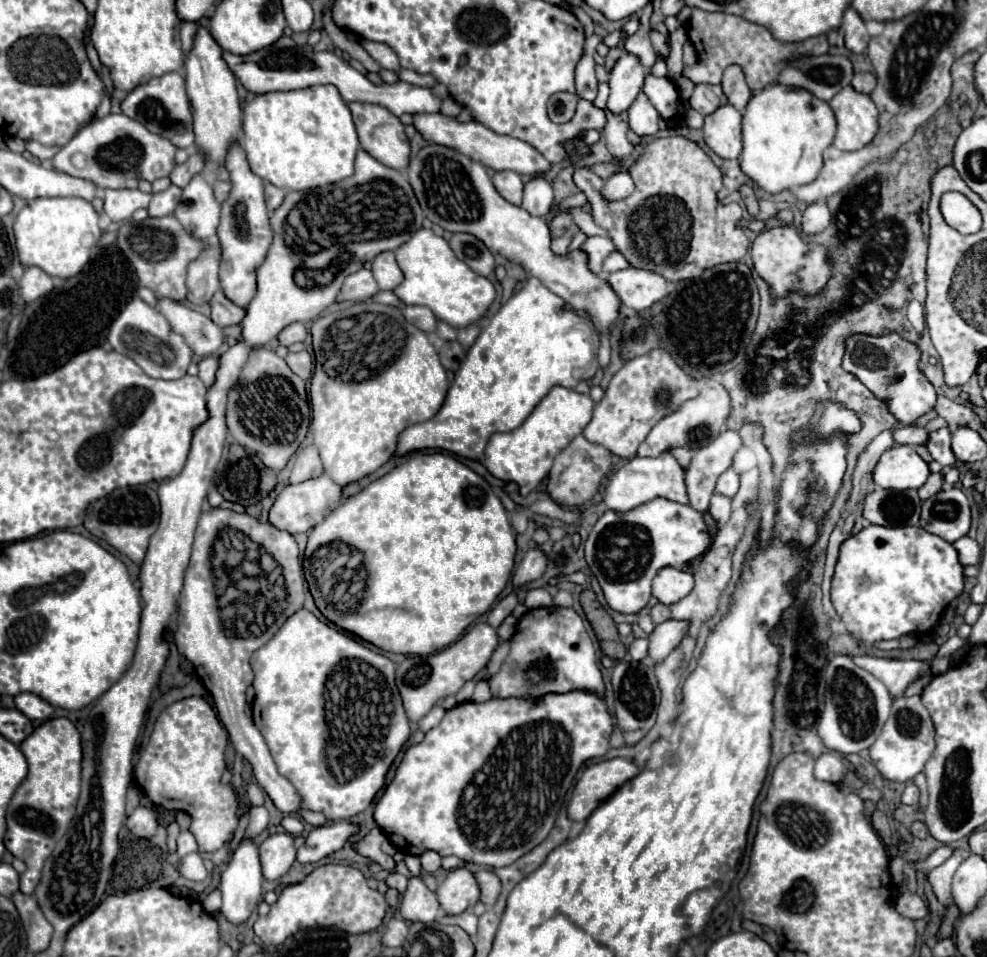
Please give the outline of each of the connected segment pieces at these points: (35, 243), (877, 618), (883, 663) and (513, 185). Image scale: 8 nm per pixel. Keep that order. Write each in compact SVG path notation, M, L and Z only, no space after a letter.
M80 197L34 199L14 221L18 259L24 267L40 267L52 277L68 279L78 275L90 259L90 249L100 239L98 213L90 201Z
M868 525L840 545L832 577L832 605L854 639L874 645L882 639L896 639L906 633L922 635L930 631L938 623L946 605L960 595L962 589L962 565L958 563L956 549L948 541L924 531L922 527Z
M870 655L852 657L858 667L874 673L890 691L892 697L902 695L904 689L920 675L928 671L926 661L898 661L898 659L878 659Z
M498 171L492 177L492 183L494 183L496 191L506 201L510 201L512 205L520 205L520 201L522 201L522 187L524 187L522 175L518 175L514 171Z

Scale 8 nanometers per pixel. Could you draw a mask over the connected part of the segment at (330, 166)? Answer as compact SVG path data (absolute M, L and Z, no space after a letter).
M316 85L298 91L256 95L250 103L244 105L244 133L238 143L248 155L250 169L258 177L270 181L272 185L284 191L306 191L350 177L358 151L358 137L350 109L332 85Z

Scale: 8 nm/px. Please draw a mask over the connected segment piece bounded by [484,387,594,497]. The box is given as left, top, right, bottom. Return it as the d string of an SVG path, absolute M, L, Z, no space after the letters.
M552 387L552 391L536 405L528 419L514 431L494 433L486 447L484 467L500 481L516 483L520 495L530 495L540 481L548 475L556 455L564 451L574 437L578 437L590 423L594 401L590 395L582 395L574 389Z

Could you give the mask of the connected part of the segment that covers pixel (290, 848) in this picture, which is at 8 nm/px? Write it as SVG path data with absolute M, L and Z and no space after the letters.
M288 833L270 835L260 845L260 859L262 859L262 873L264 873L264 877L268 881L276 881L296 861L294 837L288 835Z

